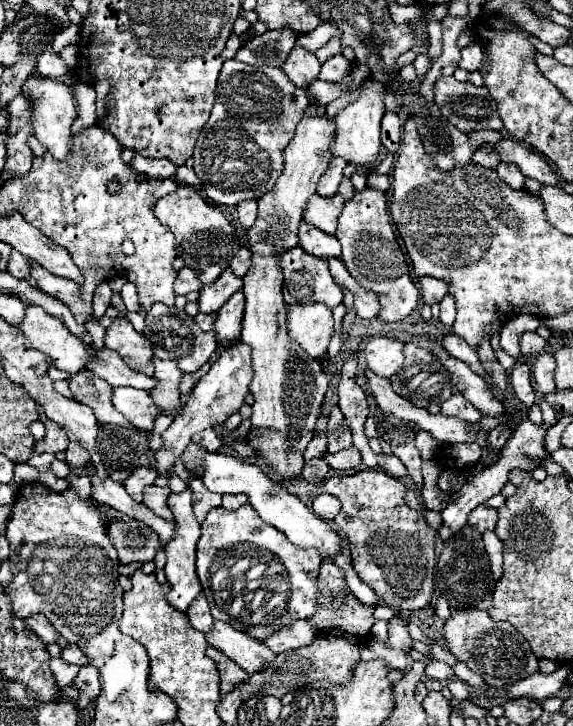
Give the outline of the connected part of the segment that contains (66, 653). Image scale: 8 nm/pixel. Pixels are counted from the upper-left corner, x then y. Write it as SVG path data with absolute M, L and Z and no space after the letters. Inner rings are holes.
M67 644L67 646L63 648L63 652L61 652L61 658L63 658L65 662L77 664L77 666L85 666L85 664L87 664L85 654L83 654L75 644Z

